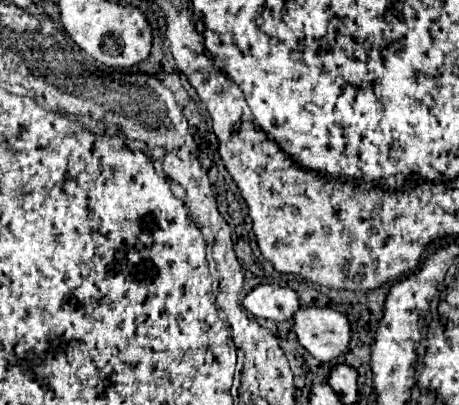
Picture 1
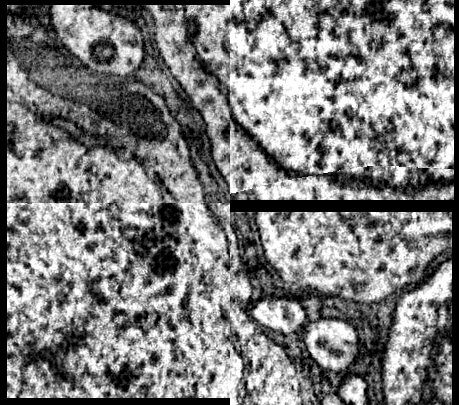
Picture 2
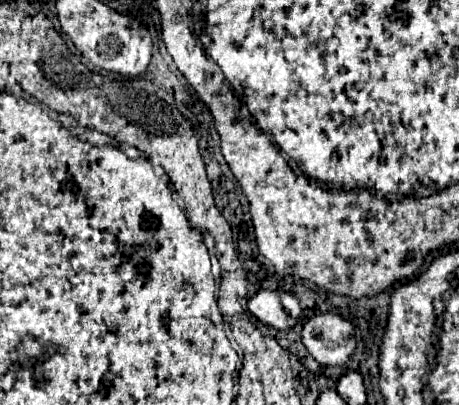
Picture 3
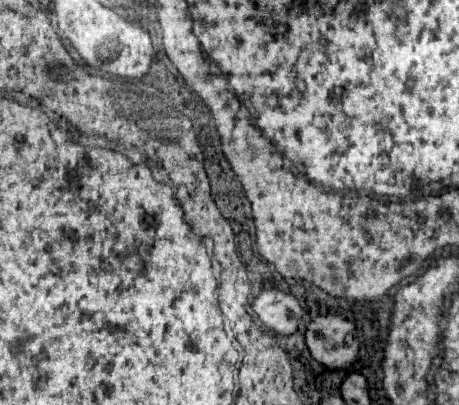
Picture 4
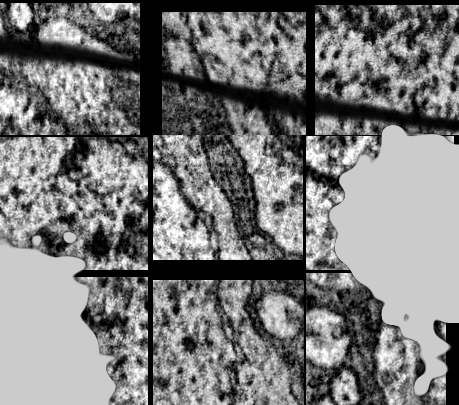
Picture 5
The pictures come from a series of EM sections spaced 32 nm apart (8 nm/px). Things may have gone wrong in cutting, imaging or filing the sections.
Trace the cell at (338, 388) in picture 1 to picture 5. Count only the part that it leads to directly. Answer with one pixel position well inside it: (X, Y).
(345, 391)

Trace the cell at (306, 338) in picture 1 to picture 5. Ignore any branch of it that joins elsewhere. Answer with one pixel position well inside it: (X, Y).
(316, 333)

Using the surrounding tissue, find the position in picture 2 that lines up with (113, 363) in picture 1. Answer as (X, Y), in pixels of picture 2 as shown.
(133, 354)

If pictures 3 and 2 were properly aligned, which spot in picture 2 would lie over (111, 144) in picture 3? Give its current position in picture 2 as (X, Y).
(103, 149)

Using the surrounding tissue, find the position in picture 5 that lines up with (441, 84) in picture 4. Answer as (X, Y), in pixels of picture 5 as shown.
(447, 106)

